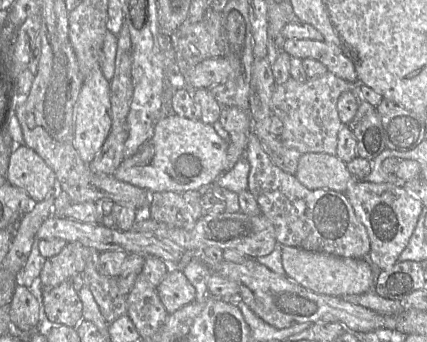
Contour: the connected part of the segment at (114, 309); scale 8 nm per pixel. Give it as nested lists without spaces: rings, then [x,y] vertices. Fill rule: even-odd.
[[[91,250],[84,270],[81,272],[84,285],[91,291],[100,312],[108,324],[114,322],[122,315],[127,314],[127,296],[122,295],[118,288],[118,277],[102,276],[97,271],[99,252]]]

